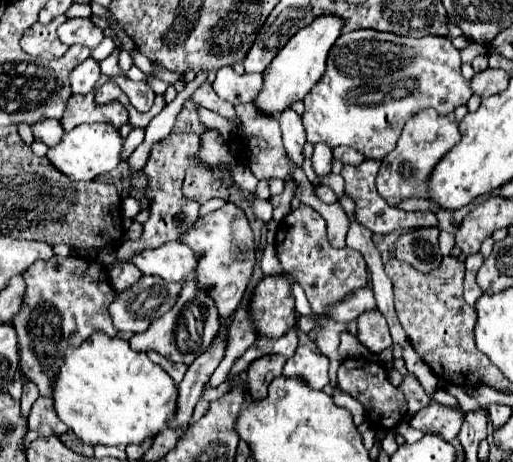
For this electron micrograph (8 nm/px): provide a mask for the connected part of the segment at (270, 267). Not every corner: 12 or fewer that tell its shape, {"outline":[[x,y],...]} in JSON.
{"outline":[[267,237],[267,247],[261,255],[263,275],[283,273],[275,245]]}

